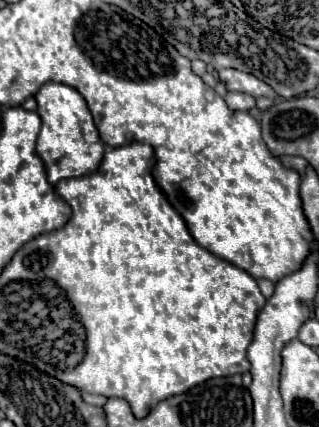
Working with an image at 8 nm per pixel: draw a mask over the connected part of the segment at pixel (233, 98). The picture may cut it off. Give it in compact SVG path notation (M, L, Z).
M228 92L224 96L226 104L230 110L250 110L254 108L254 98L248 96L248 94L242 94L242 92Z

